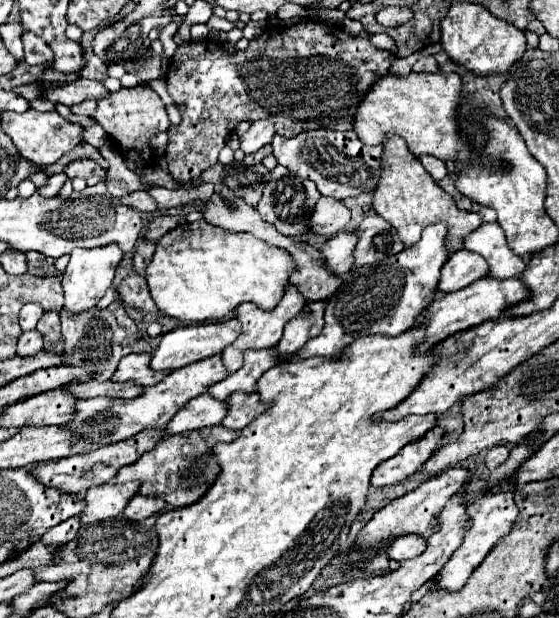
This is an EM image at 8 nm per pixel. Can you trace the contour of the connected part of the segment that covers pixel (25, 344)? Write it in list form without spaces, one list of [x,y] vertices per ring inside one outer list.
[[[26,331],[18,339],[18,355],[20,357],[32,357],[38,351],[42,351],[42,347],[44,347],[44,339],[42,339],[42,335],[38,335],[38,331]]]

